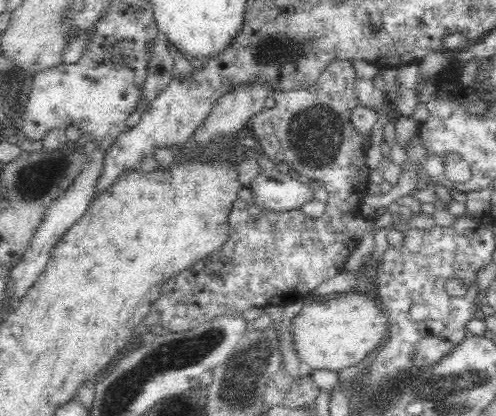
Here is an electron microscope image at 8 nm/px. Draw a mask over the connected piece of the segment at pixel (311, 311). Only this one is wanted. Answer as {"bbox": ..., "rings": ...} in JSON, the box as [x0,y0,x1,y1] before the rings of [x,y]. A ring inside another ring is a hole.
{"bbox":[288,288,389,372],"rings":[[[361,288],[320,301],[305,302],[300,313],[291,319],[288,329],[293,351],[303,369],[339,372],[360,363],[365,355],[378,347],[388,329],[389,319],[379,306],[379,300]]]}

